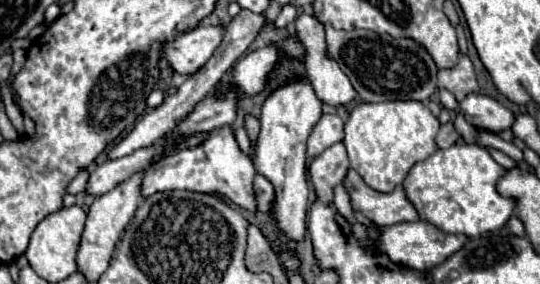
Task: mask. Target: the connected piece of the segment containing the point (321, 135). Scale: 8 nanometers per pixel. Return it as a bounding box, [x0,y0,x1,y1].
[306,114,344,158]

